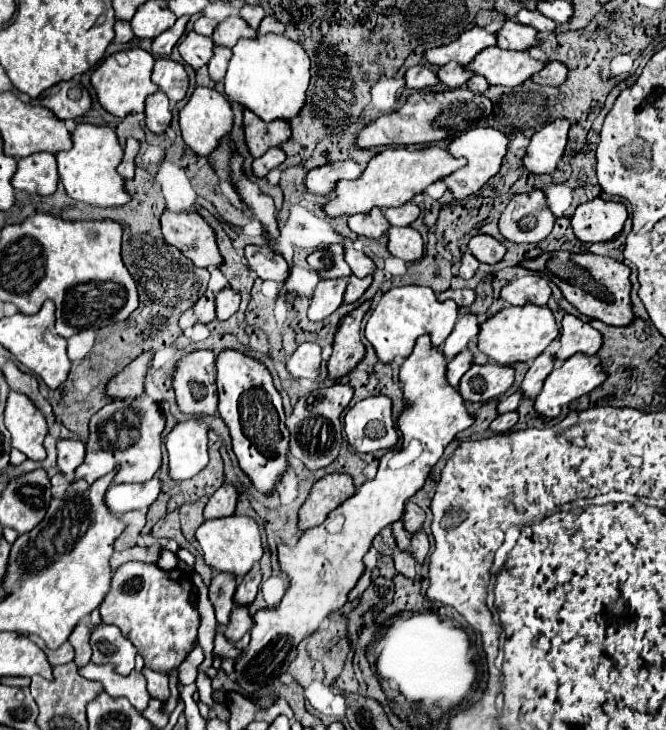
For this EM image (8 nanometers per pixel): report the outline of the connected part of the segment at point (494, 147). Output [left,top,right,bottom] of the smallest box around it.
[441,127,507,199]

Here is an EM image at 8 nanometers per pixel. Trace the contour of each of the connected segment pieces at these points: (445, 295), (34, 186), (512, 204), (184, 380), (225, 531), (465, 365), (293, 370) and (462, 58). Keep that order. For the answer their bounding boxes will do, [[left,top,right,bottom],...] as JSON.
[[437,289,475,307],[11,153,59,195],[499,189,557,243],[173,351,217,417],[197,517,263,579],[447,349,473,387],[287,343,321,379],[423,27,497,65]]

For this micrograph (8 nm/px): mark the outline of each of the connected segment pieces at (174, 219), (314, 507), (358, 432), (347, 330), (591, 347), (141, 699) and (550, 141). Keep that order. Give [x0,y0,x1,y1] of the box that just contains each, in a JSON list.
[[161,209,223,267],[299,473,355,531],[345,395,397,453],[327,301,371,377],[555,315,601,365],[79,663,151,711],[523,119,569,175]]

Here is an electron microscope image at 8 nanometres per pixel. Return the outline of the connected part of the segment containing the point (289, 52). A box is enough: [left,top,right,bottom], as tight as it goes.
[225,33,311,121]

